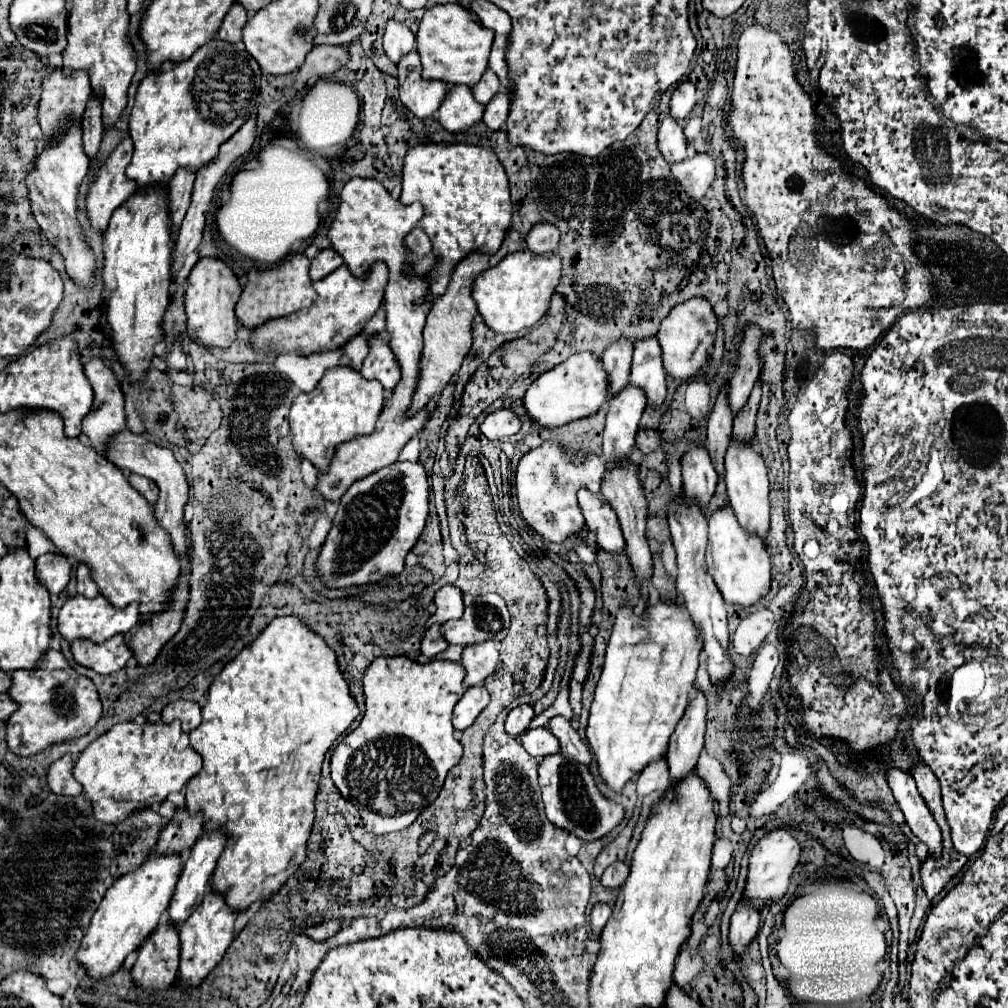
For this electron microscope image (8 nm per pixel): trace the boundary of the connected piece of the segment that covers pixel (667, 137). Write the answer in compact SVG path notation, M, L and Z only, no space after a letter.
M670 116L660 124L658 148L668 164L686 160L686 138L682 134L682 126Z

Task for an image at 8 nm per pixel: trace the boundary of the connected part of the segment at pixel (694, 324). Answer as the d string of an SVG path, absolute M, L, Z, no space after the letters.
M690 298L682 304L676 304L670 310L670 314L662 320L662 326L656 334L658 344L662 348L662 360L666 372L680 382L694 378L708 364L710 348L714 348L714 340L716 340L716 330L718 330L716 314L708 300Z

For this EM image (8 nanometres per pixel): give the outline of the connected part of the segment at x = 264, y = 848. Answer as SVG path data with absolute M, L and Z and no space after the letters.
M280 616L280 618L272 620L268 624L268 628L264 628L264 632L260 632L260 636L256 636L256 640L252 644L248 644L232 662L228 662L224 666L224 670L212 680L210 690L208 690L208 702L202 708L202 722L196 730L190 732L190 746L202 756L204 766L188 782L186 806L188 806L188 812L202 812L204 814L204 828L206 830L224 828L228 834L226 848L224 848L222 856L218 858L218 866L212 874L212 890L222 894L232 908L238 908L238 910L244 908L246 910L252 902L256 902L260 898L268 900L288 880L288 876L292 876L296 872L296 868L304 862L306 840L310 836L312 822L314 822L314 796L318 790L322 760L324 760L328 748L336 742L336 738L354 722L358 712L360 712L358 704L350 694L350 688L348 688L348 684L340 672L340 666L336 664L336 654L332 652L332 648L328 648L328 644L324 644L324 640L320 640L320 636L316 636L312 632L312 628L308 628L308 624L304 624L304 620L300 620L300 616Z

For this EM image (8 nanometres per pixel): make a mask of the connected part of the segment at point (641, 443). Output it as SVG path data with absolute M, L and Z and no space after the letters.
M638 430L636 446L644 454L650 454L650 452L654 452L654 450L658 450L662 446L662 438L660 438L660 434L656 430Z

